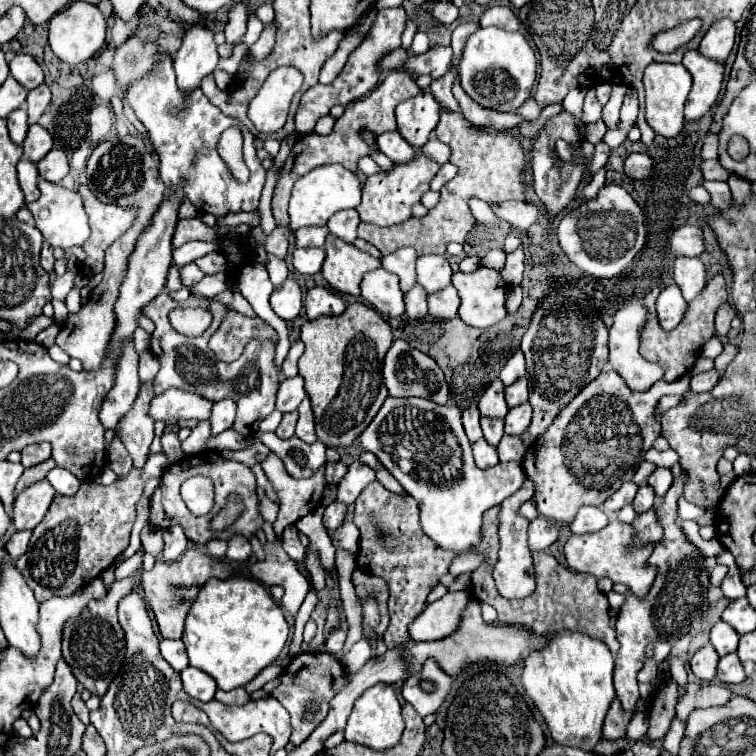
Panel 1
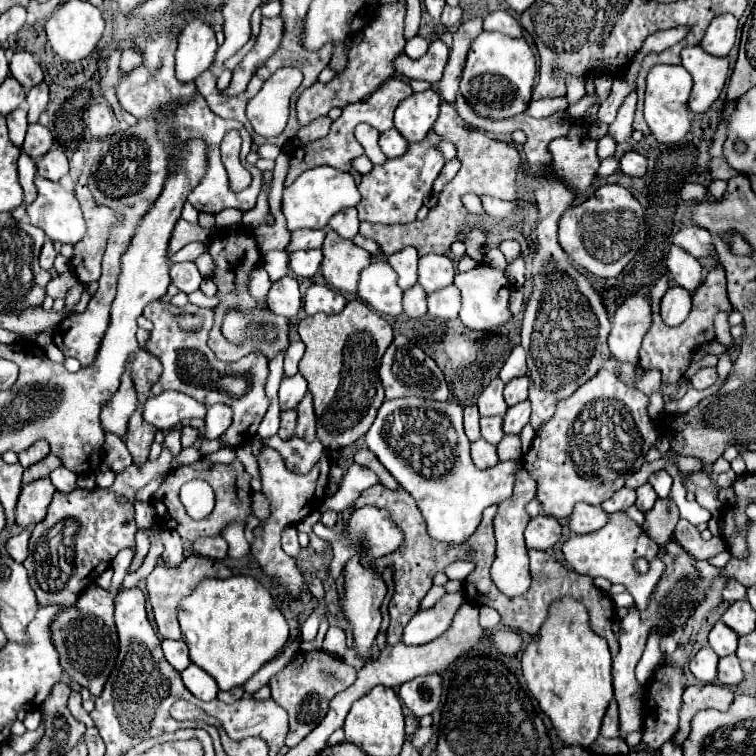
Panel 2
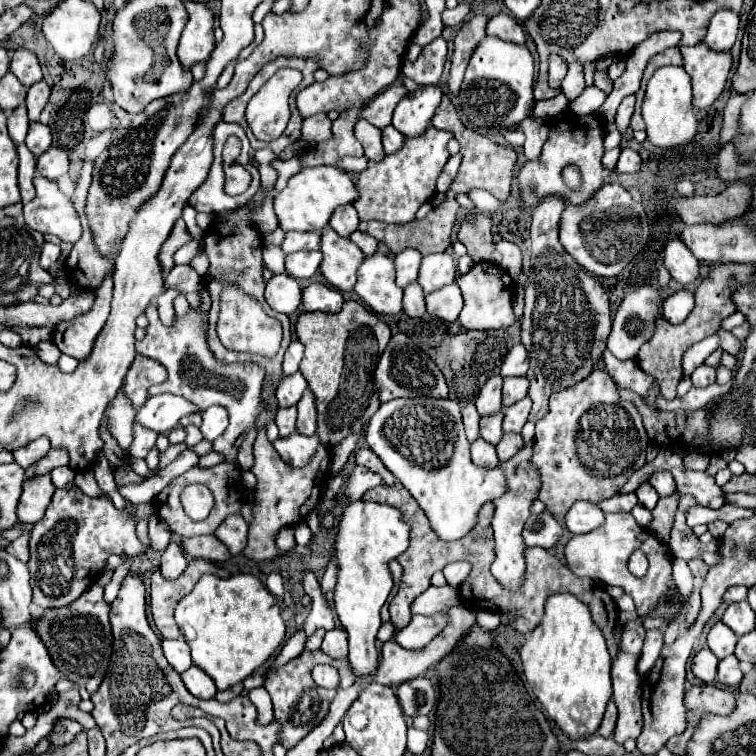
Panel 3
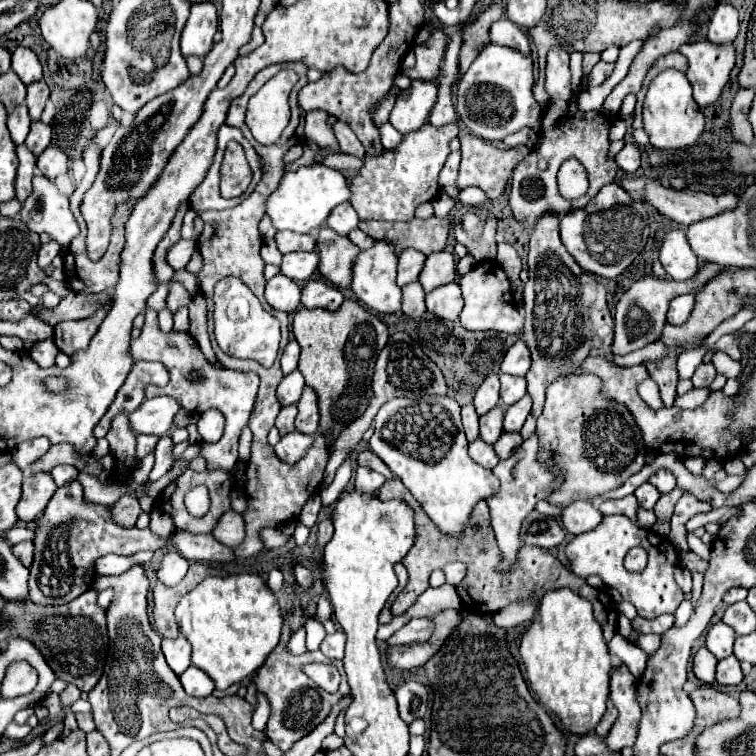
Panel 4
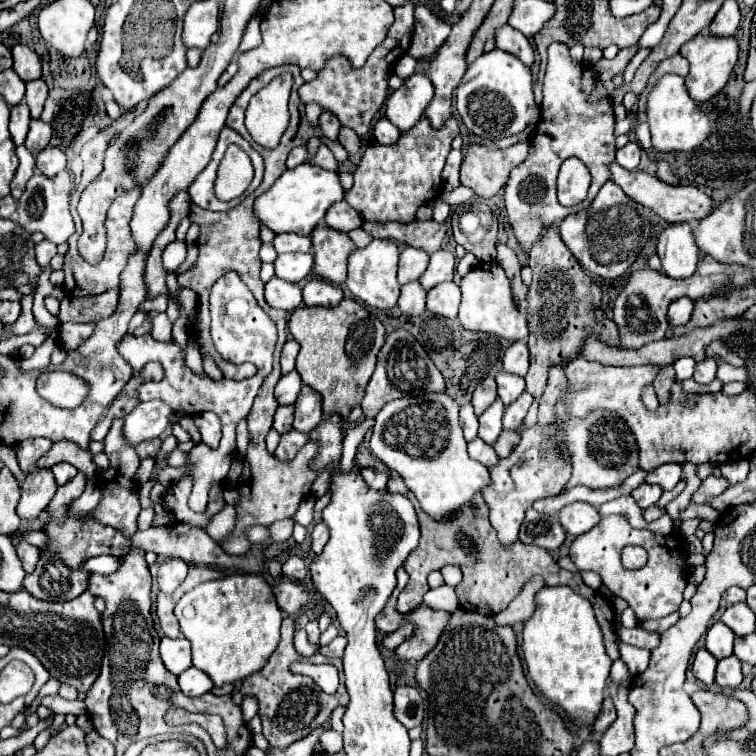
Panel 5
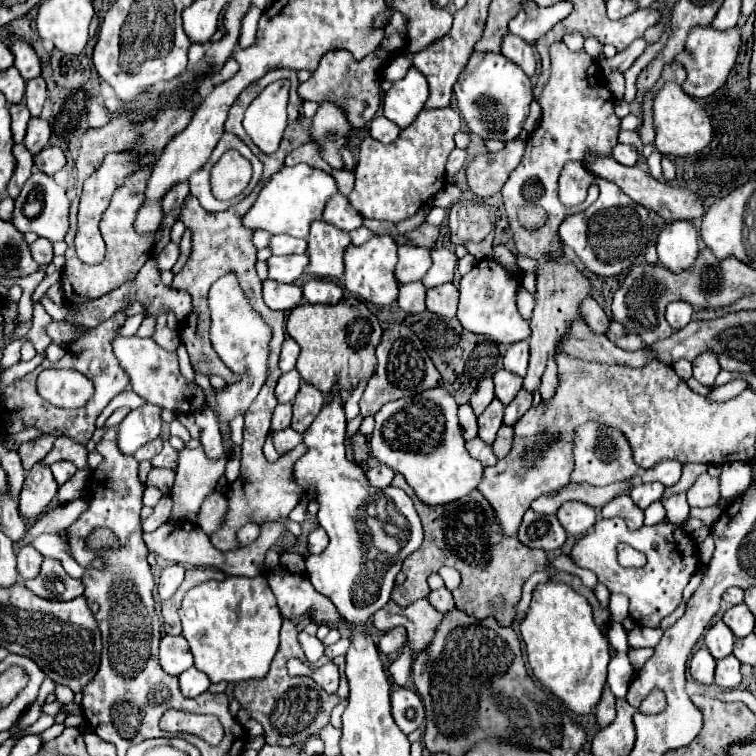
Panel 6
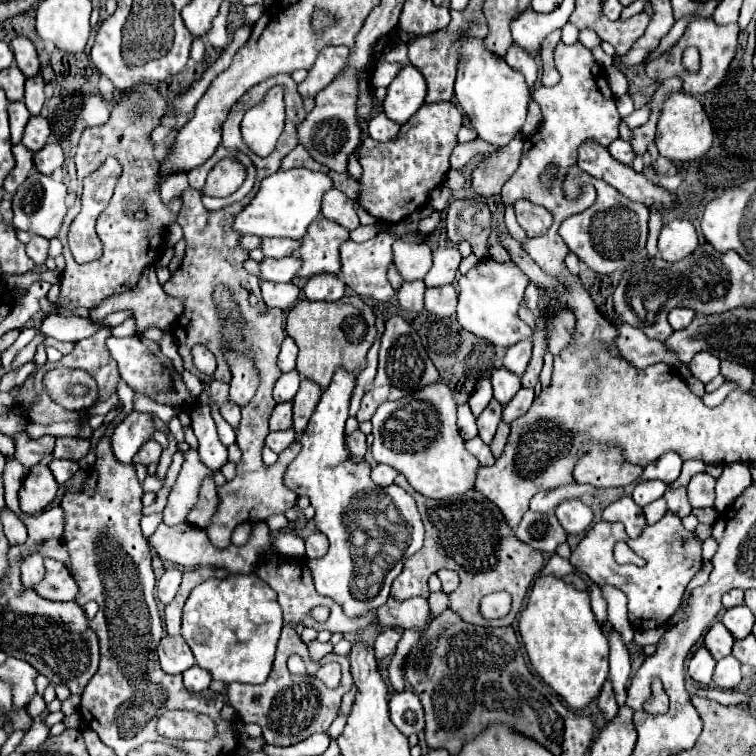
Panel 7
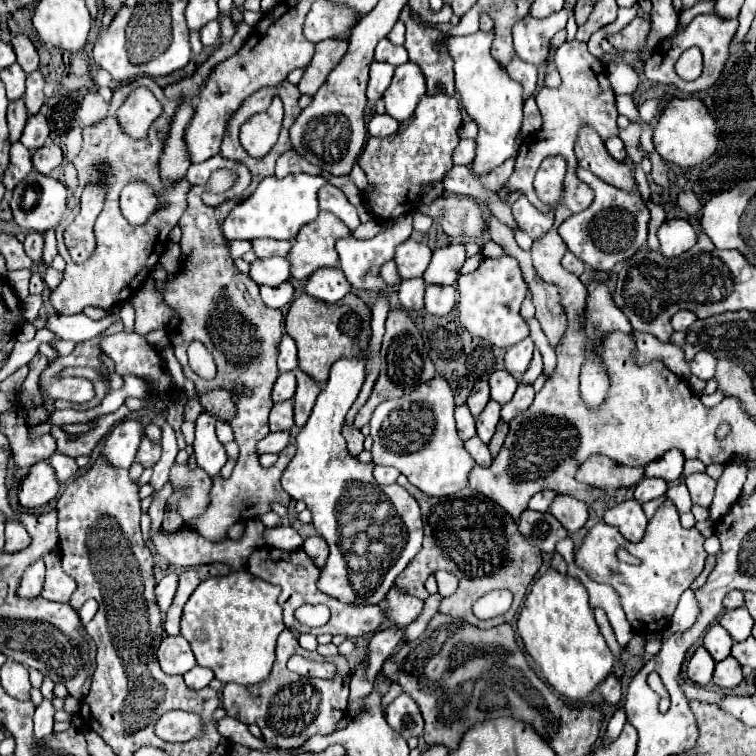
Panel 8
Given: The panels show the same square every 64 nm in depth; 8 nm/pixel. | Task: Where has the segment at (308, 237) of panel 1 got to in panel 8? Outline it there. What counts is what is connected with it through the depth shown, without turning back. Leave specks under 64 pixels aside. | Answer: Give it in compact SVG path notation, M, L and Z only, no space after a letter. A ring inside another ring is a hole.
M258 238L252 240L252 250L258 258L272 258L272 256L284 256L290 250L290 240L274 240L274 238Z

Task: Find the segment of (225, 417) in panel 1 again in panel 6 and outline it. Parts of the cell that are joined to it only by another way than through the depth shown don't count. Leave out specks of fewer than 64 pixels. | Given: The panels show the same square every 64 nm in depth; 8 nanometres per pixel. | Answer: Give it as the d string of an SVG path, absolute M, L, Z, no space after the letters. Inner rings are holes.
M204 406L204 410L196 410L192 414L196 418L196 426L200 428L200 444L206 452L206 456L220 458L220 454L224 454L224 446L222 446L218 422L216 422L212 410L208 406Z

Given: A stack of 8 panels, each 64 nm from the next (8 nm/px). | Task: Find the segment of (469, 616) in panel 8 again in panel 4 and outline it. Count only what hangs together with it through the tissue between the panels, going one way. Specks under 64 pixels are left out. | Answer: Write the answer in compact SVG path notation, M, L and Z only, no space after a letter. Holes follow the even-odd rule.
M400 478L386 480L384 486L378 492L378 498L382 498L382 500L402 498L404 502L408 502L414 508L414 518L416 518L416 542L414 542L412 550L406 554L406 558L402 560L402 564L406 566L406 570L410 574L410 580L408 580L406 588L398 594L394 604L392 604L392 614L394 616L404 614L416 602L416 598L430 586L429 577L436 568L444 568L444 564L458 560L458 562L464 562L466 568L468 568L462 584L458 586L458 596L462 598L462 608L466 612L496 614L498 610L502 610L510 602L522 600L522 598L530 596L532 592L542 596L546 590L566 586L572 592L576 592L582 598L586 598L594 606L594 616L602 626L606 642L610 642L610 638L616 634L618 614L616 614L616 604L610 598L610 594L606 590L598 590L598 588L588 586L584 578L580 578L580 576L572 574L570 570L566 570L548 550L537 546L524 545L517 553L517 566L506 573L499 574L496 572L496 568L500 564L500 550L498 550L498 544L496 544L496 538L494 538L494 532L490 528L488 506L486 506L484 500L480 500L474 506L474 510L472 510L472 514L468 518L468 526L464 526L464 530L460 534L450 536L450 534L444 534L442 530L436 530L436 524L424 514L424 510L420 508L416 498L404 488ZM598 596L600 596L600 600L598 600Z

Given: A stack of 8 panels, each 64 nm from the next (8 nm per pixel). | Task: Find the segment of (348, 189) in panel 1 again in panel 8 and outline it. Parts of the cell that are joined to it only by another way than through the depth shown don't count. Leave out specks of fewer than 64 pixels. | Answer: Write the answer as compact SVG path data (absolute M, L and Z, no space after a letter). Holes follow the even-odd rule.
M288 174L282 180L276 176L264 178L252 196L238 202L228 218L220 224L220 230L228 242L232 240L254 240L254 238L276 238L276 240L292 240L298 230L316 220L318 216L318 200L316 192L326 184L322 176L310 174Z

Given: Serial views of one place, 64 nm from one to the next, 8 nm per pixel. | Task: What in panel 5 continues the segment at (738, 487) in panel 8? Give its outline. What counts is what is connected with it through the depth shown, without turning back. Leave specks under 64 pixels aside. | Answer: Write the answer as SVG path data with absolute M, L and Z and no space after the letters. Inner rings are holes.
M736 460L736 462L724 462L720 464L722 476L730 482L730 486L740 484L748 476L748 460Z

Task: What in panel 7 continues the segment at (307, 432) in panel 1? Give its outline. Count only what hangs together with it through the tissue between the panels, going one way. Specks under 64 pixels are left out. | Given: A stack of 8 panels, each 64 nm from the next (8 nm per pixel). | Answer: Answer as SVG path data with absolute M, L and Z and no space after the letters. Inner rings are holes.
M302 376L300 390L292 400L294 402L294 426L292 428L296 432L304 432L304 428L308 426L308 420L320 400L320 394L322 394L322 388L316 382Z

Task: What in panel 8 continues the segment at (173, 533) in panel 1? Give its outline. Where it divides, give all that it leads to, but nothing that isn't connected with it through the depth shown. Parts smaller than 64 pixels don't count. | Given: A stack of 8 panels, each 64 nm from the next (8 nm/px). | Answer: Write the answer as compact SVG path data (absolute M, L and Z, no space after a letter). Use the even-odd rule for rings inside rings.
M168 574L156 584L156 602L158 602L158 608L160 608L162 614L168 612L168 608L172 604L172 598L176 594L176 586L178 586L178 576L176 574Z

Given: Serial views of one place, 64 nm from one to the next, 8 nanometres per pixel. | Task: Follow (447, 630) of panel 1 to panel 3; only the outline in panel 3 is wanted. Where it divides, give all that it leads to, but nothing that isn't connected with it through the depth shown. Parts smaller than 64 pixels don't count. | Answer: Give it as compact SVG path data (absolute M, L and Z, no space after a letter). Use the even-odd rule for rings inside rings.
M448 610L434 616L412 616L408 626L398 630L392 640L396 640L404 648L422 648L444 628L446 614Z

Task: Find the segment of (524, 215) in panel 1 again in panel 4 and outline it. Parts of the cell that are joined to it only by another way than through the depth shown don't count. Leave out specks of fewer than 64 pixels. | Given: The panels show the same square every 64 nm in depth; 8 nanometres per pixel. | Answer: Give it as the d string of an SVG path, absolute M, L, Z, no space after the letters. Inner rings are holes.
M464 188L458 194L458 202L466 204L466 206L478 206L478 204L484 204L486 200L488 200L486 194L482 190L478 190L478 188Z

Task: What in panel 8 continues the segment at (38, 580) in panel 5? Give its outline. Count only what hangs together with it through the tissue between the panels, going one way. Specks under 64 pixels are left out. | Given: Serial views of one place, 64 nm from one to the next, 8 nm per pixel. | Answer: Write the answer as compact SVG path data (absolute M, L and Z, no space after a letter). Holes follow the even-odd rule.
M44 556L44 562L46 562L46 582L42 598L52 602L68 602L72 592L76 590L76 582L62 572L58 556Z

